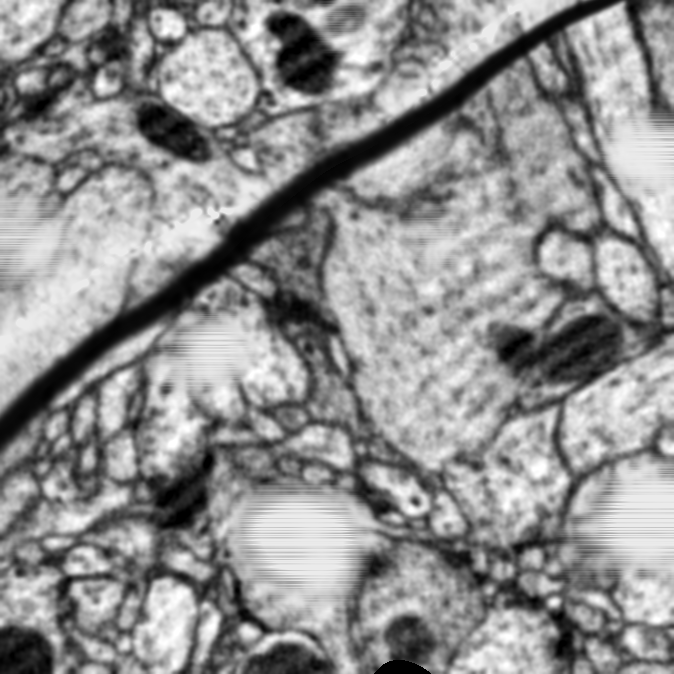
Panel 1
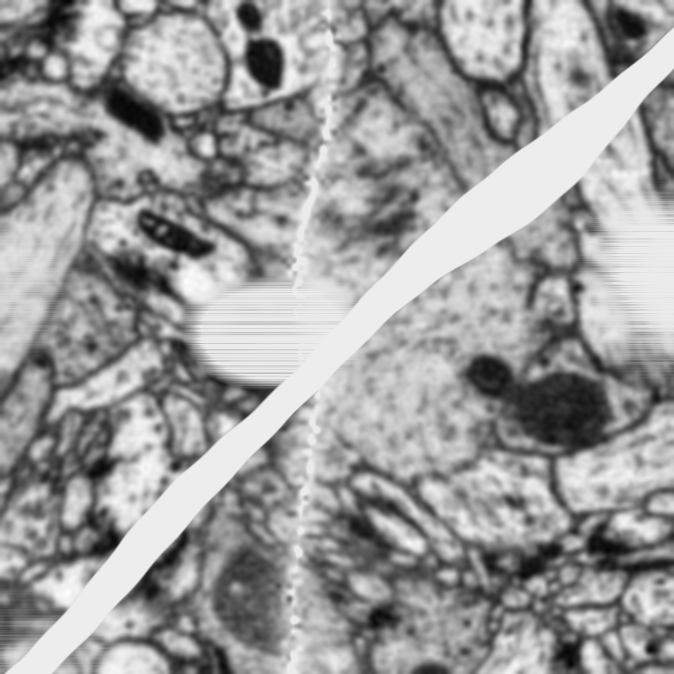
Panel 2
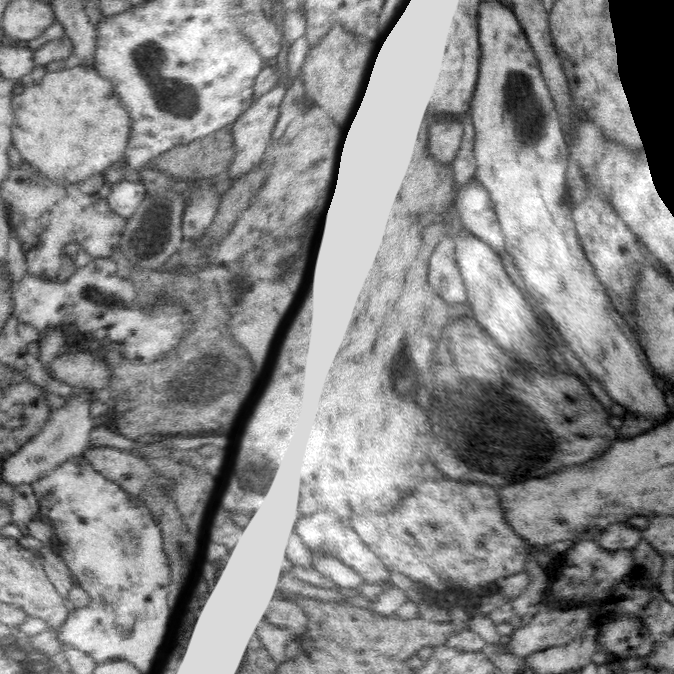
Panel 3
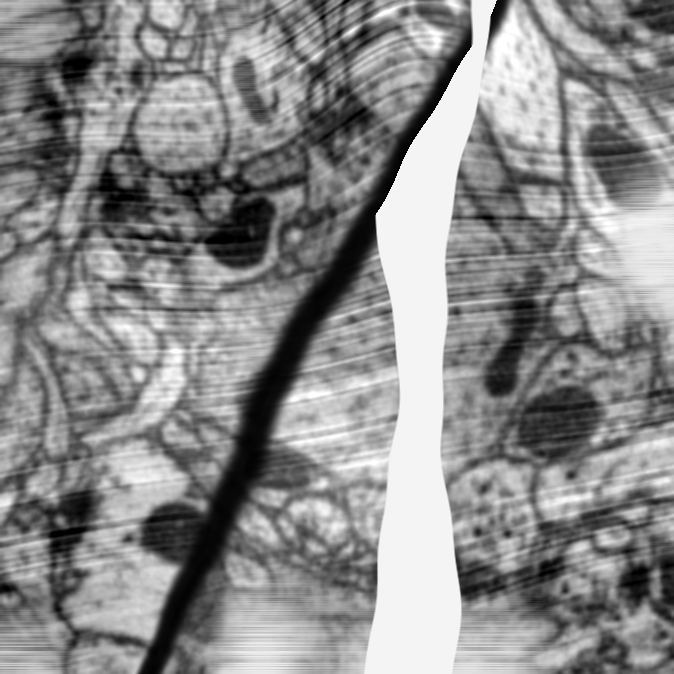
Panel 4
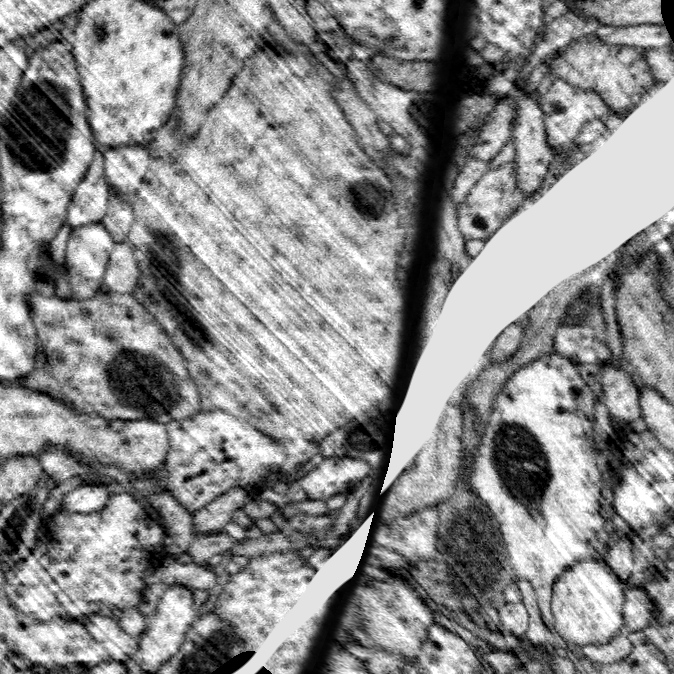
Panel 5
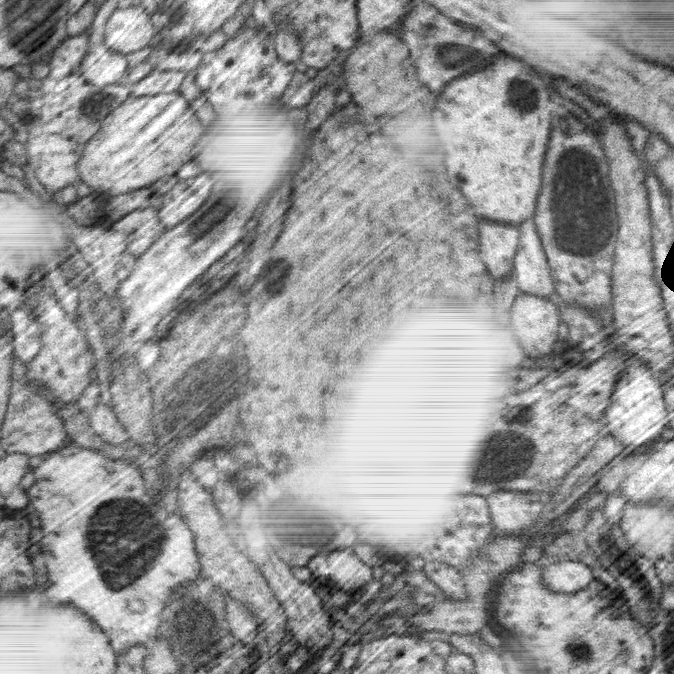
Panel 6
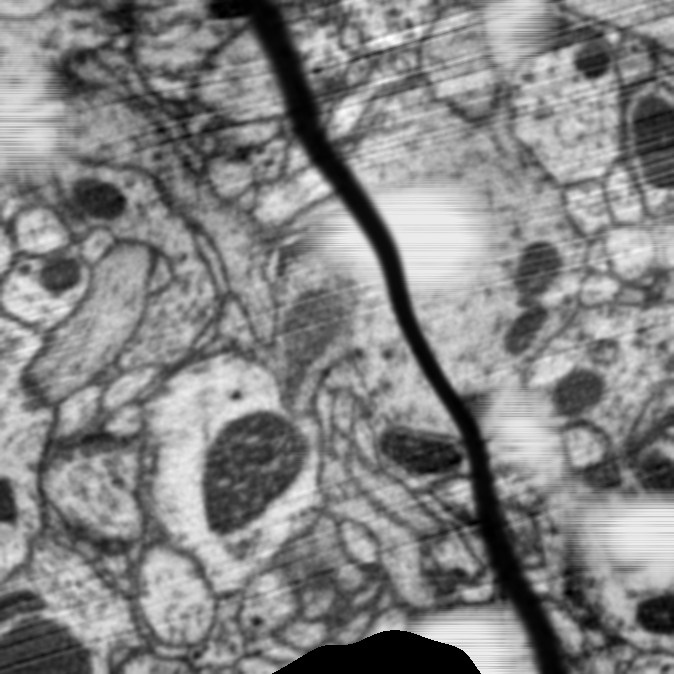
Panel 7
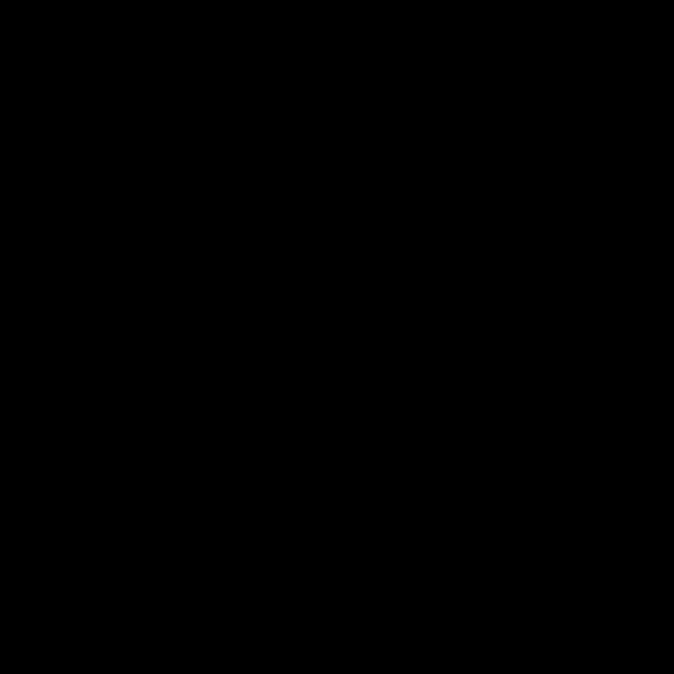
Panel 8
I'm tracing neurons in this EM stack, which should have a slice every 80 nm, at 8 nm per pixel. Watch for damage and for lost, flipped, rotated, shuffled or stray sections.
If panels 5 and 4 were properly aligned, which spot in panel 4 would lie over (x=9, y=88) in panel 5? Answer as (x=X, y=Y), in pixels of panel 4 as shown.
(x=640, y=135)

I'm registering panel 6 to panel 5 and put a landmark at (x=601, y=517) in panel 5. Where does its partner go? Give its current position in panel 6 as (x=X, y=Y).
(x=45, y=579)

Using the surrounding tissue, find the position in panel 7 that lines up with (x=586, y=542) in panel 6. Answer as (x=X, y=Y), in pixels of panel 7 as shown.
(x=654, y=489)

